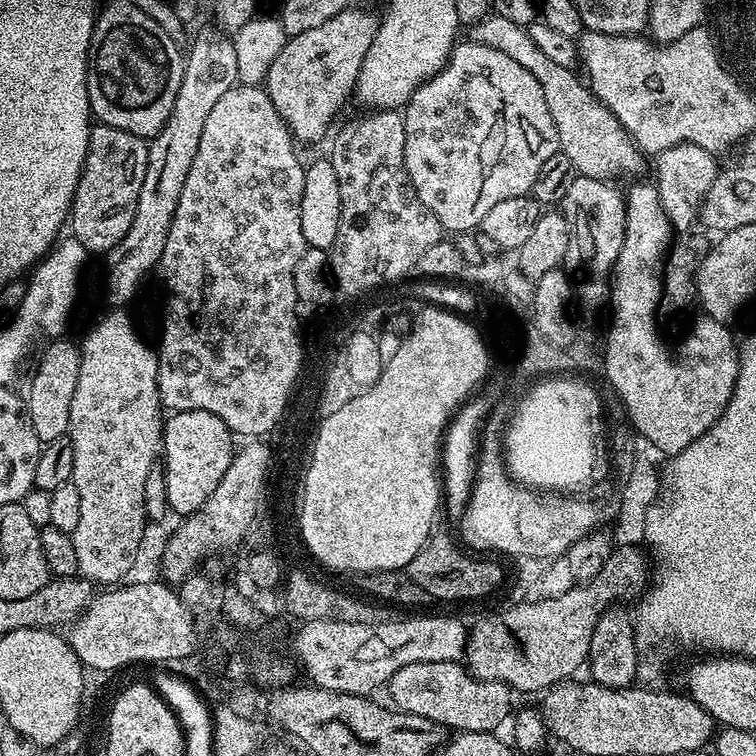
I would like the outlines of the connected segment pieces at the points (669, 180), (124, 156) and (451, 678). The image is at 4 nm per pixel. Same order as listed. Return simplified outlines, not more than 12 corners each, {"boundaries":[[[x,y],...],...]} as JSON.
{"boundaries":[[[697,144],[655,157],[654,183],[677,233],[697,223],[722,171]],[[99,122],[71,239],[106,254],[130,230],[149,141]],[[414,662],[389,678],[401,712],[444,730],[496,732],[513,689],[463,663]]]}

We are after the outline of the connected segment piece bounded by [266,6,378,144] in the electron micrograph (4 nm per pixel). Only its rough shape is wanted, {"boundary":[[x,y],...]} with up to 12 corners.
{"boundary":[[353,6],[287,37],[266,91],[297,141],[329,135],[377,27]]}

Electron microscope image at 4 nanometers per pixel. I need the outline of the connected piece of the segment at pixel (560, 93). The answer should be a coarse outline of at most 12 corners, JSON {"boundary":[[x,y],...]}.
{"boundary":[[489,14],[471,43],[538,78],[579,175],[639,177],[646,156],[573,69],[525,25]]}

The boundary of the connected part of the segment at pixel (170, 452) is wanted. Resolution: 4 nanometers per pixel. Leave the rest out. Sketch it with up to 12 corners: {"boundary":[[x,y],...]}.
{"boundary":[[206,410],[164,420],[171,511],[191,516],[230,470],[234,434]]}

